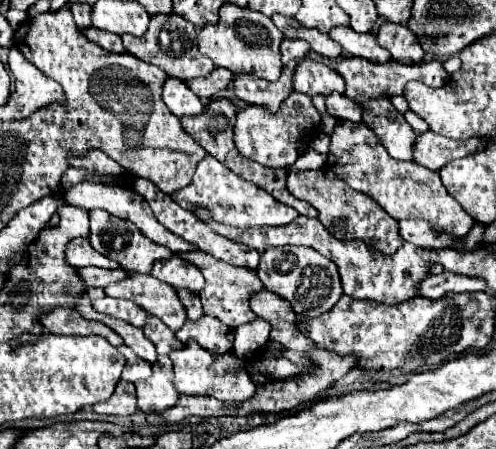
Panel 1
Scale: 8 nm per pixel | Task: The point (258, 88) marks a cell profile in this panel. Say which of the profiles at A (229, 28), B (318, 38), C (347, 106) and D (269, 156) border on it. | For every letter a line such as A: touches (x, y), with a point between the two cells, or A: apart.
A: touches (261, 76)
B: apart
C: apart
D: touches (268, 107)

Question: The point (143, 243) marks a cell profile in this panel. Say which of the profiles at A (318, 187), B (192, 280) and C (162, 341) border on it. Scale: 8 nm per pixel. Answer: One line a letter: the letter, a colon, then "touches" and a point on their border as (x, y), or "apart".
A: apart
B: touches (157, 260)
C: apart

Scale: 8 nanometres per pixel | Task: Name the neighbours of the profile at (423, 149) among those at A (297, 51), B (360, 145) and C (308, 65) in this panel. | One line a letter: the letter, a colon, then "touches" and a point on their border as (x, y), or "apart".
A: apart
B: touches (425, 166)
C: apart

